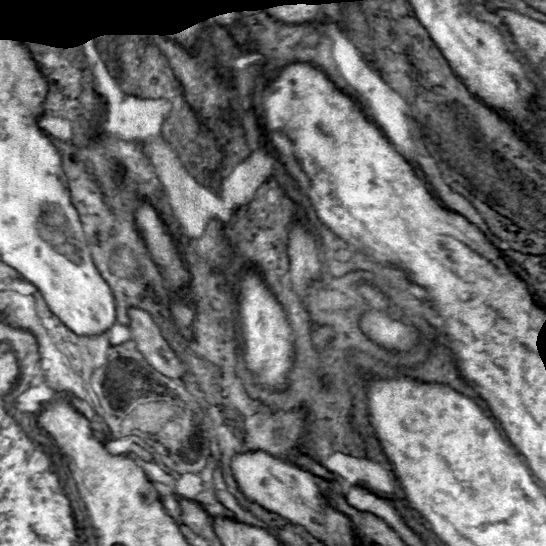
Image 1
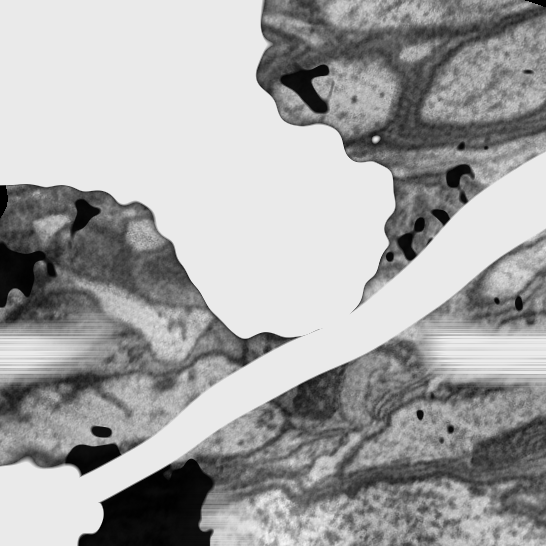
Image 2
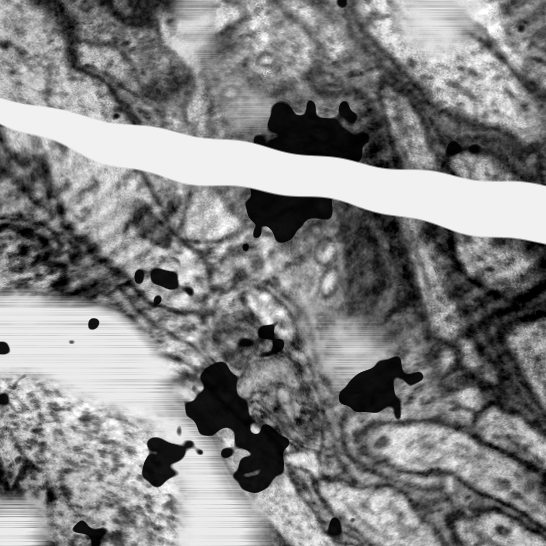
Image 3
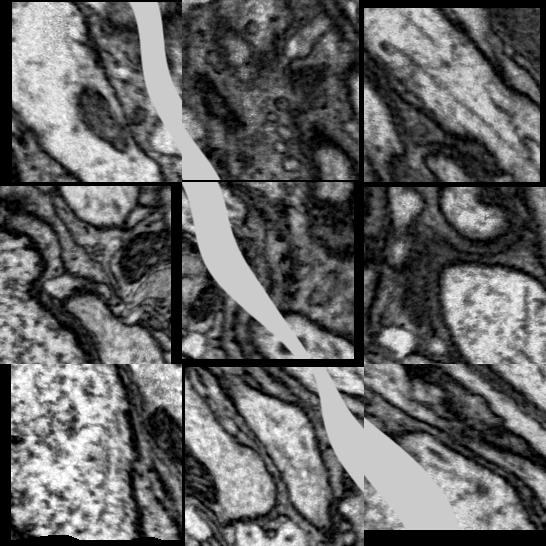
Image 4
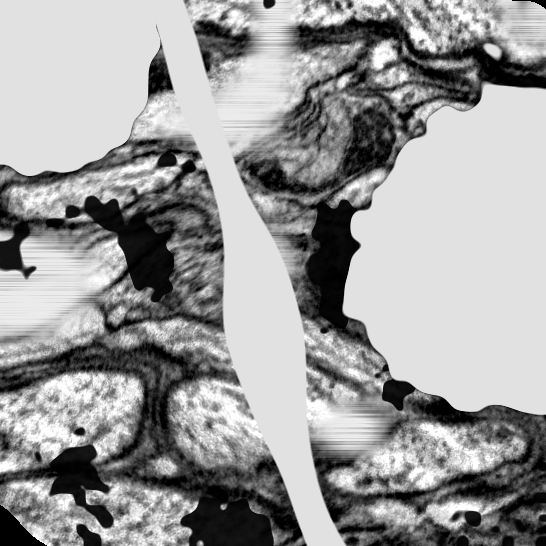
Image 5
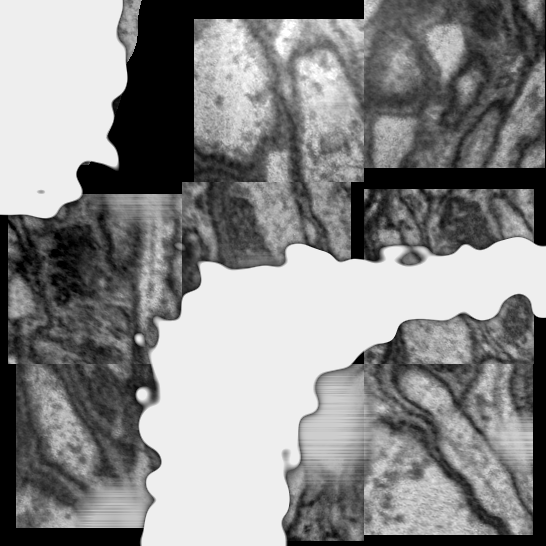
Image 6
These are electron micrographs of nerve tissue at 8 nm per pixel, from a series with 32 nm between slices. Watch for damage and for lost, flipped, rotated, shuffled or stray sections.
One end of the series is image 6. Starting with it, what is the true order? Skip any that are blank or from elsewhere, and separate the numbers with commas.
6, 2, 5, 3, 4, 1

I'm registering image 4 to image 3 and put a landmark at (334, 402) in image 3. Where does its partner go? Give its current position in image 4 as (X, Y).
(271, 281)

